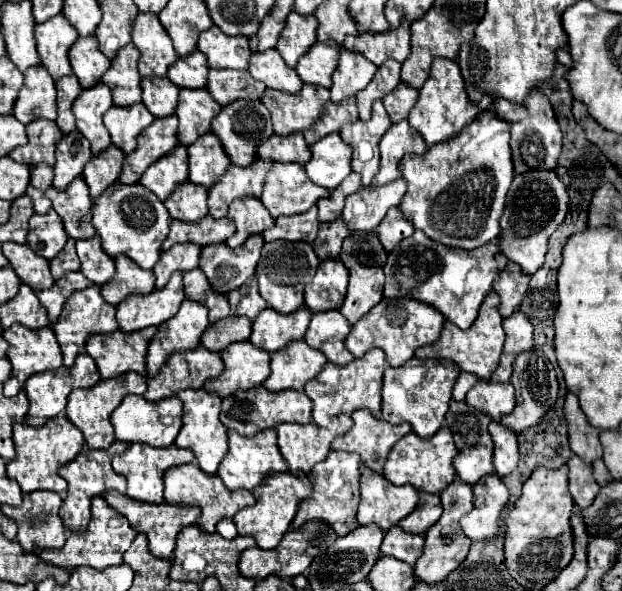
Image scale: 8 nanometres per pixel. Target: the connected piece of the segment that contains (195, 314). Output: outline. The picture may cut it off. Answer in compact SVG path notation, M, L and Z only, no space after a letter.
M184 299L180 311L158 325L158 333L152 337L146 349L148 377L156 377L168 355L182 349L196 349L200 337L208 325L208 309L204 303Z

